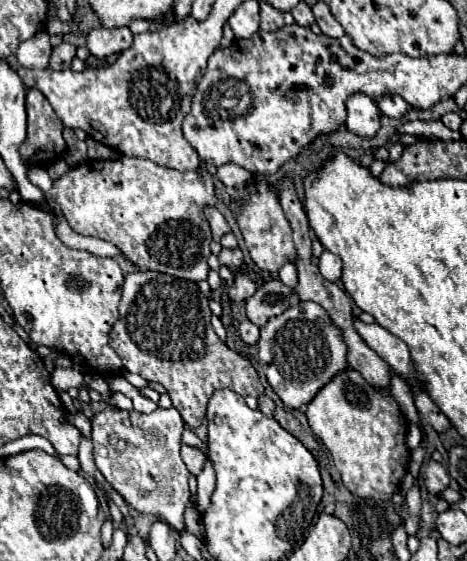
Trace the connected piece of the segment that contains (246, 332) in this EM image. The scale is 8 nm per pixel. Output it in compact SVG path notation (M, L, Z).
M245 320L245 322L239 326L239 334L241 334L241 338L243 338L243 342L245 342L247 346L257 344L257 340L259 340L259 328L257 328L255 324L251 324L249 320Z

